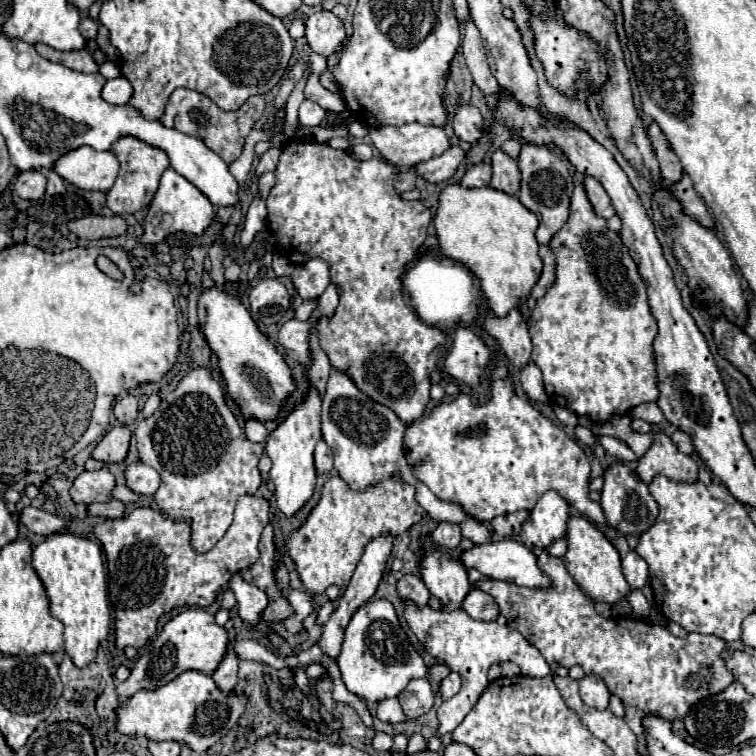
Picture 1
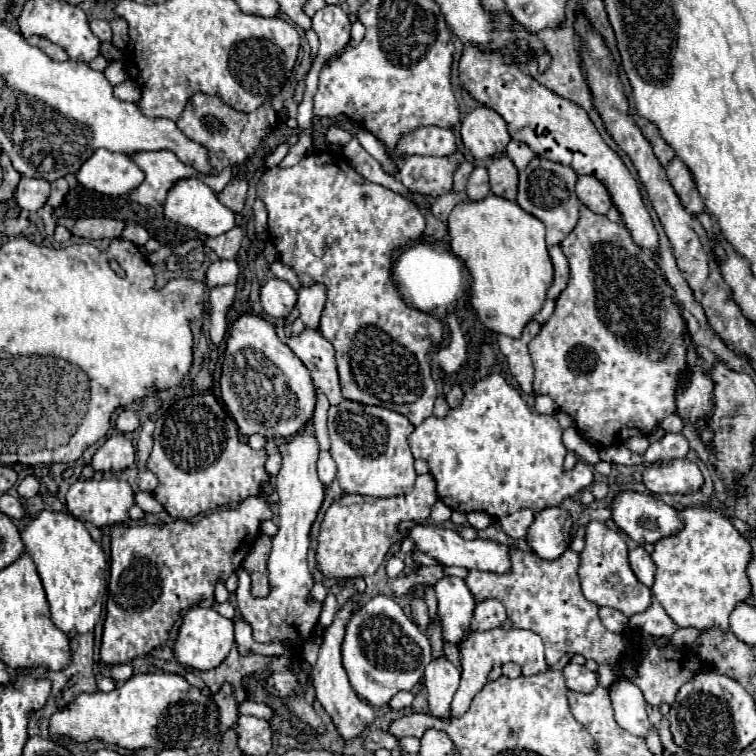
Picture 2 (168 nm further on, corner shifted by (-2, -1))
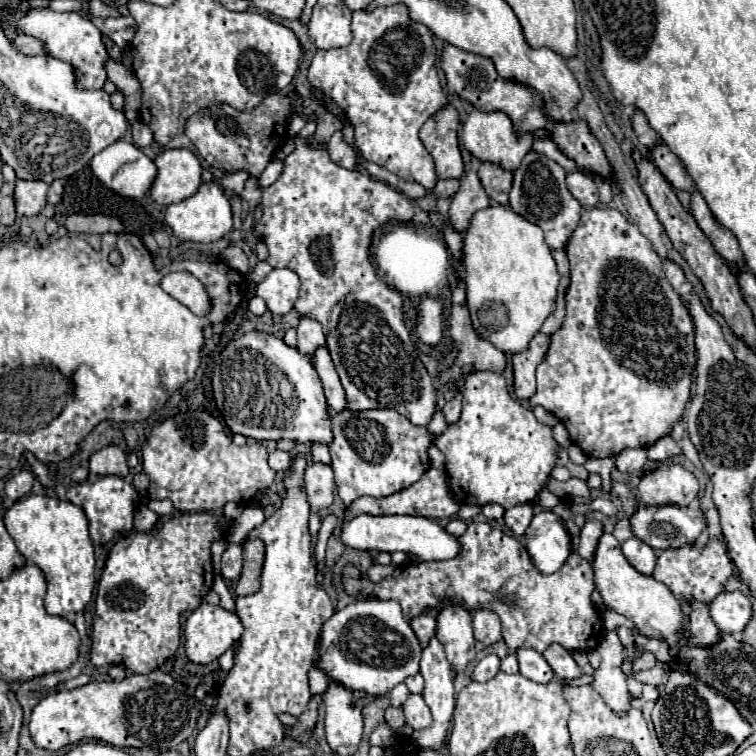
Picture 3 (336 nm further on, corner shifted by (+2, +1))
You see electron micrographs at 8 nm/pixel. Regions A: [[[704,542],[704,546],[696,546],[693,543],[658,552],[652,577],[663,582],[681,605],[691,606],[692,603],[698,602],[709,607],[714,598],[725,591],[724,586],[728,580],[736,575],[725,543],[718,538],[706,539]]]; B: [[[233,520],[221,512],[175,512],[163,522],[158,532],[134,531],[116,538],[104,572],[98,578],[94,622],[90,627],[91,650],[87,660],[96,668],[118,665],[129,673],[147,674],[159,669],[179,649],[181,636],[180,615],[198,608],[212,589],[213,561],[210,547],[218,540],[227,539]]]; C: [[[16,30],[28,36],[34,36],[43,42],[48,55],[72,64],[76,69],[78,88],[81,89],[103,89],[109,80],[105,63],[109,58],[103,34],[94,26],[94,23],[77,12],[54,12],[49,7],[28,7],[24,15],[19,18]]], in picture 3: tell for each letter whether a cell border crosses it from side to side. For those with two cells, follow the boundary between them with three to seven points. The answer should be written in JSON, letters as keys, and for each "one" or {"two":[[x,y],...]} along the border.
{"A":"one","B":"one","C":"one"}

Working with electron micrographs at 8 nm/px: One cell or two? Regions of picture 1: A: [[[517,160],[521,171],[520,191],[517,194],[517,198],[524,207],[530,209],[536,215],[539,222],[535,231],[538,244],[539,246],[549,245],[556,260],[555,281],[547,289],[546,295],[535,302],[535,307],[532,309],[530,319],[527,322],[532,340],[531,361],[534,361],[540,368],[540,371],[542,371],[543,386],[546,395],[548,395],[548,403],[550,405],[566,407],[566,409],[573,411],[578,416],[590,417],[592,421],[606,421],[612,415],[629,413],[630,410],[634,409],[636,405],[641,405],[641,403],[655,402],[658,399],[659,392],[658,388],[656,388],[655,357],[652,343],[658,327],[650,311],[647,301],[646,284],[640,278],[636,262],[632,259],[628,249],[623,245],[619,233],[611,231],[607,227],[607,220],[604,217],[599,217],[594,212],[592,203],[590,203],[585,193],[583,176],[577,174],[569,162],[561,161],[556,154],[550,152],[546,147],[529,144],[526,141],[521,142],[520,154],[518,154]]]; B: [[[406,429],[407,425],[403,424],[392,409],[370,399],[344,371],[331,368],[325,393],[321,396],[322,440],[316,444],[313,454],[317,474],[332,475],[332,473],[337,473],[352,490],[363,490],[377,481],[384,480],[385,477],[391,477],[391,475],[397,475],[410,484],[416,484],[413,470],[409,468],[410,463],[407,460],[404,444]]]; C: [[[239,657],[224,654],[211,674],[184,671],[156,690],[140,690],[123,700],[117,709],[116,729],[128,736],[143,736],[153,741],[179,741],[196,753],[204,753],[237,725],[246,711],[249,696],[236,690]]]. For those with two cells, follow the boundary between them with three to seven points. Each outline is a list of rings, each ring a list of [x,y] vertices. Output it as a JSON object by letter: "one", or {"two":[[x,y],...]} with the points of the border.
{"A":{"two":[[573,170],[571,172],[573,188],[568,205],[568,216],[551,237],[549,244]]},"B":{"two":[[322,439],[331,451],[332,469],[334,472]]},"C":{"two":[[211,674],[211,679],[222,691],[235,689]]}}

